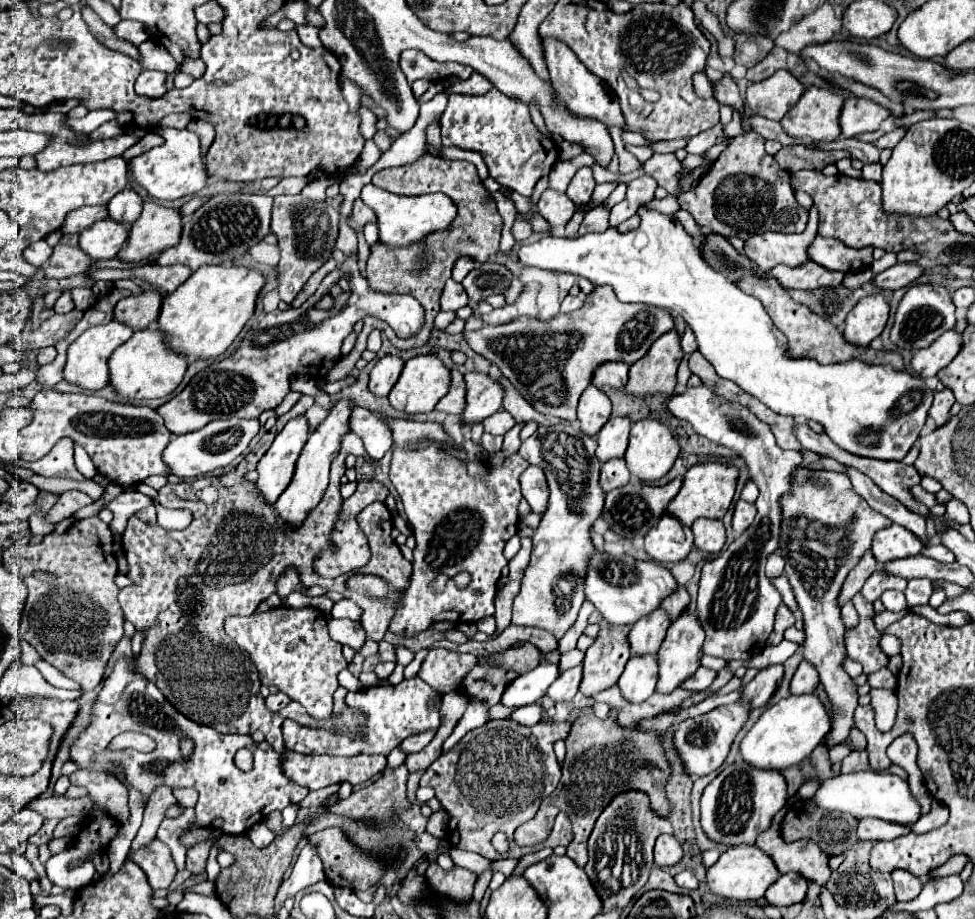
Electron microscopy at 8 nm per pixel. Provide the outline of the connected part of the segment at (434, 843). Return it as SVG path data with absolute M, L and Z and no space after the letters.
M424 832L417 837L417 847L423 851L423 853L433 853L433 851L437 851L437 847L439 847L439 839L435 839L435 837L431 837L429 833Z

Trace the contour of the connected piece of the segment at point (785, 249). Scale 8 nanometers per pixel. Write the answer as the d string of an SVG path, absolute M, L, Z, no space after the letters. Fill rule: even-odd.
M815 206L809 210L809 225L799 235L781 235L767 231L745 239L743 255L751 259L761 271L773 269L773 265L803 265L807 261L807 245L815 239L818 231L819 216Z

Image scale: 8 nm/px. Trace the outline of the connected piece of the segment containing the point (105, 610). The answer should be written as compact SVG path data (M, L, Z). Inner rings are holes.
M89 517L75 521L63 535L47 535L39 545L11 545L3 553L3 563L13 559L23 583L29 587L21 617L21 637L39 651L41 659L79 681L83 691L97 687L103 679L103 635L109 635L109 657L123 637L125 619L117 603L119 587L115 585L119 567L113 563L117 559L111 547L109 525L99 517ZM35 571L47 571L55 579L51 583L37 581Z

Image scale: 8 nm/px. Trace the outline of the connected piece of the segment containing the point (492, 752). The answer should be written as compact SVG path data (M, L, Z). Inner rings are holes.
M507 717L495 721L495 735L493 721L487 721L483 727L469 731L453 749L443 753L423 773L419 785L433 787L435 797L449 813L449 843L495 861L501 859L501 855L491 845L491 837L497 831L503 831L511 841L507 858L519 859L545 847L567 847L573 841L571 821L564 812L557 815L551 835L543 843L533 847L519 847L513 841L513 831L535 817L541 799L555 791L559 779L561 765L557 763L553 747L523 747L523 725Z

